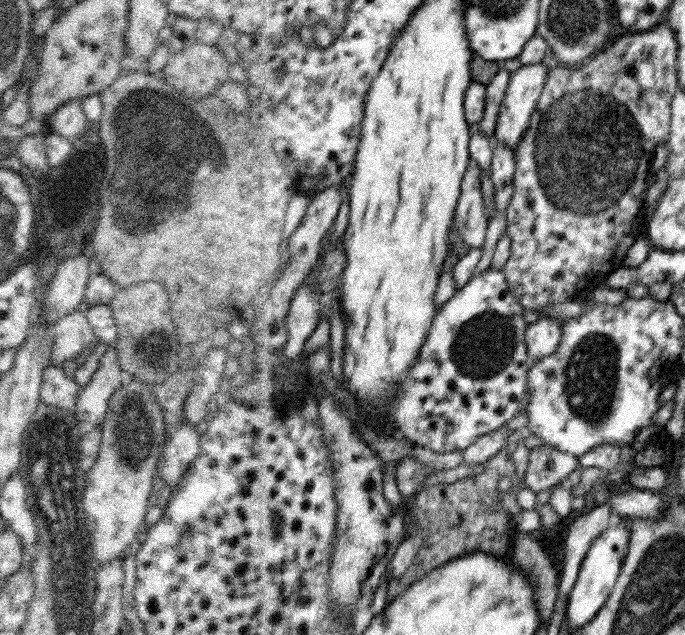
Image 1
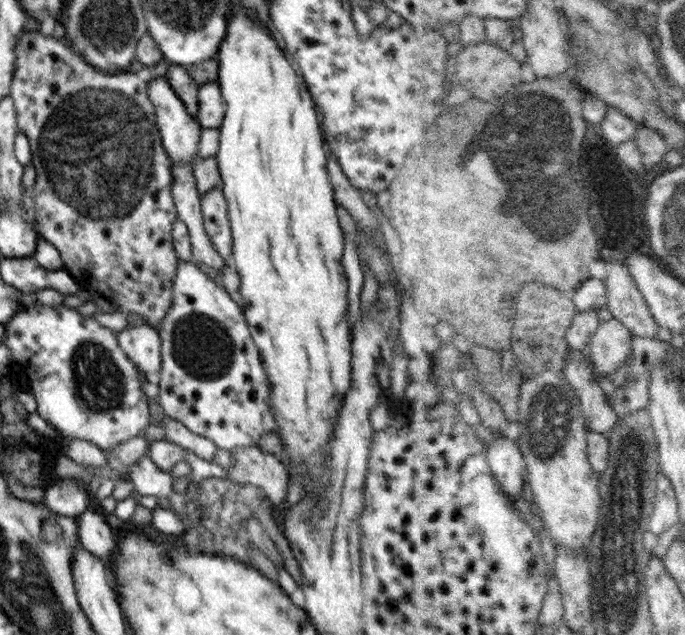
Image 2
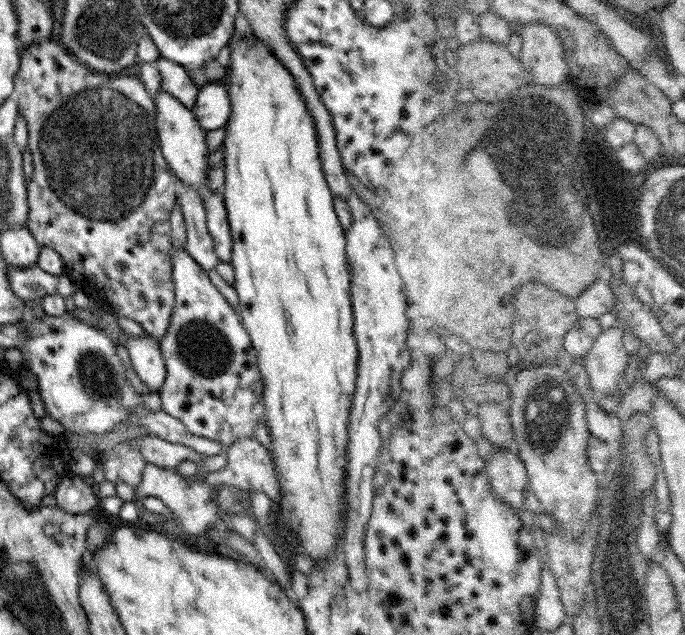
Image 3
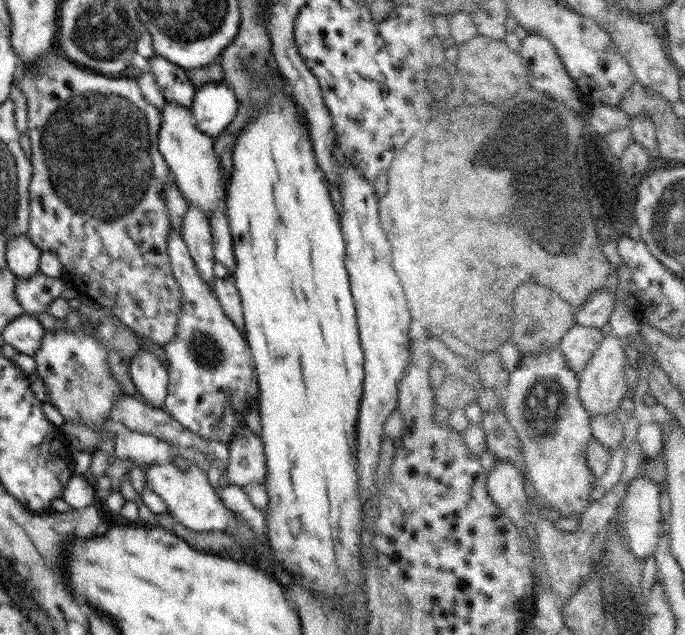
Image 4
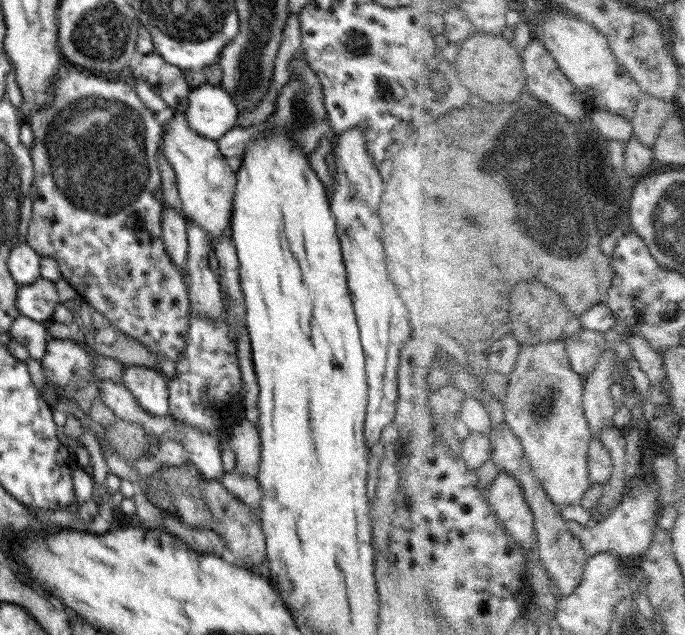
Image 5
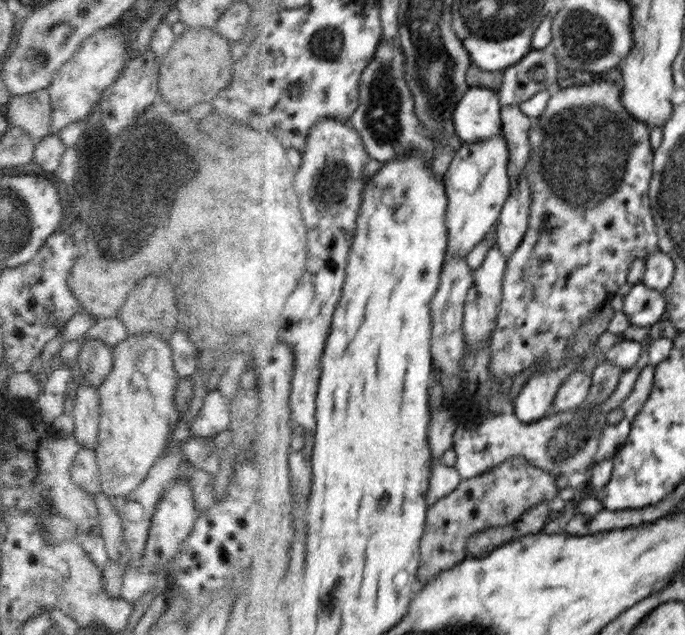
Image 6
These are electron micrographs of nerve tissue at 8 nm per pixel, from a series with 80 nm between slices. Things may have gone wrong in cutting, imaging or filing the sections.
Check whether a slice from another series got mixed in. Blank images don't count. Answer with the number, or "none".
none

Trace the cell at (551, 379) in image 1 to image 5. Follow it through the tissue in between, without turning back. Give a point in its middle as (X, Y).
(67, 364)

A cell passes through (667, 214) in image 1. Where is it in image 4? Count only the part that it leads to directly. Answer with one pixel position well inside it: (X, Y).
(23, 259)

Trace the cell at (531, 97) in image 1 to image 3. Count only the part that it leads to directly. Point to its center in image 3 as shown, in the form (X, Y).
(182, 140)

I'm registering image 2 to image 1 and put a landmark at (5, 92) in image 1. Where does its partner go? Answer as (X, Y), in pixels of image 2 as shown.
(679, 92)

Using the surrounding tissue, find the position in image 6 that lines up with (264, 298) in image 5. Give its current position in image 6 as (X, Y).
(420, 298)

